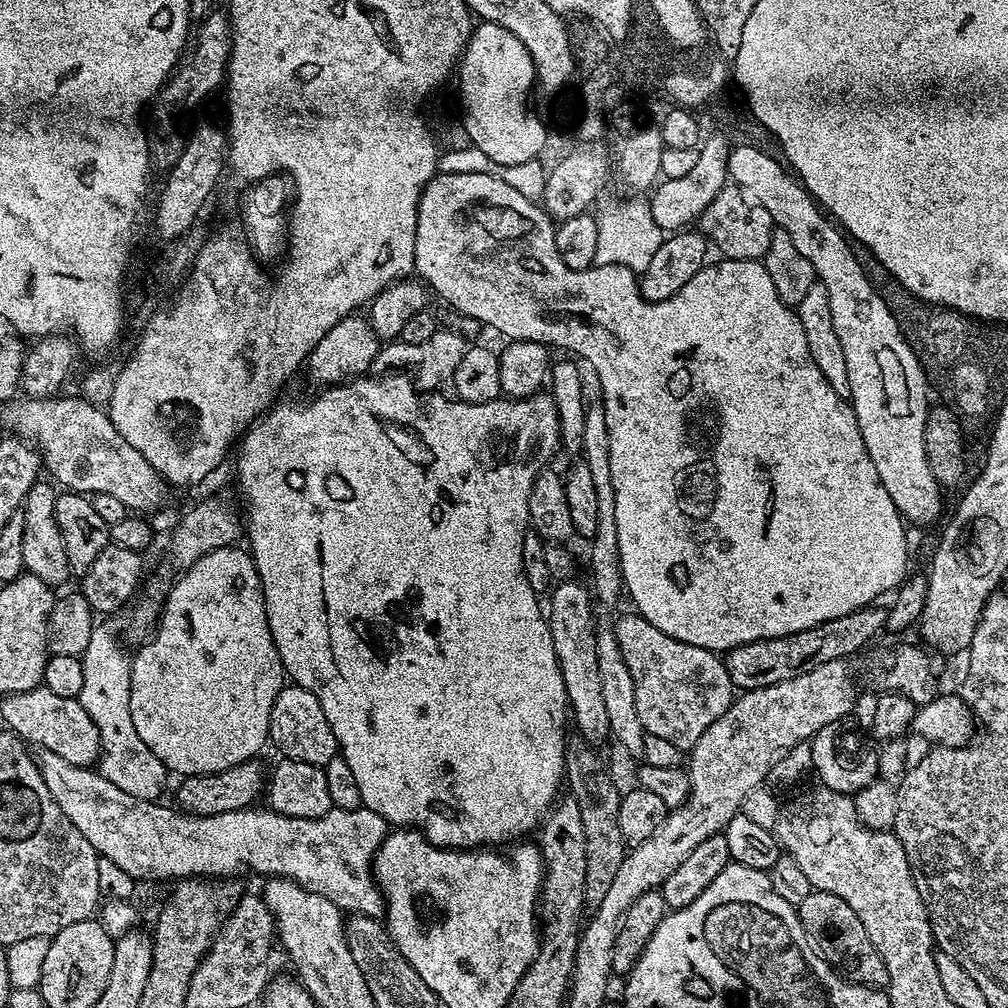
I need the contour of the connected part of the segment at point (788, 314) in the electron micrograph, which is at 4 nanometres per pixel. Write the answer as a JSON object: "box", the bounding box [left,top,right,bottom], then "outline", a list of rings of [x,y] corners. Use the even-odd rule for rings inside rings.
{"box":[414,171,909,654],"outline":[[[437,171],[432,181],[420,191],[418,202],[418,226],[414,234],[414,272],[417,277],[433,293],[436,292],[456,311],[460,316],[474,318],[485,329],[493,328],[501,332],[505,341],[525,340],[526,342],[538,342],[555,346],[555,344],[568,344],[568,348],[581,361],[588,360],[590,367],[596,371],[596,380],[600,383],[600,396],[606,414],[606,426],[610,430],[610,478],[614,482],[614,518],[618,526],[618,554],[620,555],[620,578],[623,591],[632,599],[631,607],[639,616],[646,618],[650,626],[658,626],[662,634],[670,634],[670,638],[678,638],[678,642],[686,642],[690,646],[702,646],[702,650],[710,650],[717,654],[726,654],[732,648],[742,646],[746,642],[758,642],[762,638],[778,638],[786,634],[798,634],[798,630],[810,630],[822,622],[830,622],[834,618],[842,618],[851,612],[857,612],[859,608],[869,607],[879,598],[883,592],[891,593],[899,589],[909,575],[908,569],[908,536],[904,533],[906,521],[894,506],[894,498],[886,494],[886,486],[882,486],[882,478],[878,478],[878,470],[874,470],[874,462],[870,462],[870,454],[866,454],[866,446],[862,442],[862,430],[858,430],[858,418],[854,414],[851,403],[845,397],[839,396],[822,378],[822,370],[818,370],[814,358],[810,358],[810,346],[806,346],[806,334],[802,331],[802,322],[797,318],[795,311],[789,305],[778,298],[774,290],[774,282],[766,270],[766,266],[758,260],[726,260],[721,259],[720,264],[709,263],[690,282],[678,290],[670,298],[662,302],[648,302],[640,293],[640,282],[637,273],[632,272],[626,266],[620,265],[595,265],[586,270],[570,270],[566,262],[562,262],[562,254],[558,254],[558,242],[556,241],[556,224],[551,216],[544,211],[543,207],[535,199],[527,197],[514,190],[508,182],[495,172],[486,174],[476,173],[442,173]]]}

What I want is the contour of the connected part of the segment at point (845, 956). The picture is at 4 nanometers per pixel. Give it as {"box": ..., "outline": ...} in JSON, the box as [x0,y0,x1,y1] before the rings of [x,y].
{"box":[798,891,888,989],"outline":[[[813,891],[806,894],[798,905],[800,921],[811,938],[824,961],[836,969],[845,980],[852,984],[865,984],[868,988],[883,989],[888,982],[886,962],[882,962],[882,954],[870,942],[870,934],[862,926],[862,921],[850,906],[838,894]]]}

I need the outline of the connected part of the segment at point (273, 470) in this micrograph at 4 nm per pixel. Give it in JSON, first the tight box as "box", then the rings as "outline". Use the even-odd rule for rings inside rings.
{"box":[239,374,570,850],"outline":[[[365,374],[342,384],[325,387],[313,400],[308,400],[305,404],[277,403],[249,428],[239,441],[240,496],[244,499],[242,512],[246,517],[246,540],[248,536],[249,544],[247,547],[250,549],[252,561],[258,570],[270,634],[274,638],[274,646],[282,658],[282,666],[287,679],[295,687],[310,690],[310,694],[314,694],[314,698],[318,698],[318,702],[322,706],[322,714],[326,714],[326,722],[330,722],[330,730],[334,730],[339,755],[343,756],[346,766],[350,766],[350,771],[353,772],[354,778],[358,782],[363,807],[378,814],[382,819],[388,821],[389,825],[395,826],[397,829],[415,828],[435,848],[484,850],[489,846],[504,846],[509,842],[519,841],[521,838],[527,837],[524,836],[527,832],[535,833],[541,827],[542,821],[548,815],[552,805],[556,803],[558,799],[556,791],[562,788],[562,781],[565,779],[564,749],[570,739],[568,695],[566,686],[562,682],[562,670],[558,666],[558,658],[554,654],[554,642],[550,639],[550,630],[541,597],[530,586],[530,582],[526,582],[524,559],[522,558],[522,542],[524,535],[530,530],[528,519],[530,490],[534,486],[534,478],[538,478],[538,474],[543,468],[549,467],[551,460],[548,459],[555,454],[556,448],[558,452],[561,447],[560,423],[556,403],[548,394],[525,396],[522,400],[501,398],[481,404],[467,404],[465,400],[459,398],[447,400],[446,397],[440,395],[444,394],[418,391],[415,383],[404,374]]]}

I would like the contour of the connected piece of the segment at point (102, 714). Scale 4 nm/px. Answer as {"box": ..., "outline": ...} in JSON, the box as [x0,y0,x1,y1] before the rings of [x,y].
{"box":[80,618,168,801],"outline":[[[108,618],[105,624],[97,623],[90,634],[90,646],[86,646],[82,657],[82,694],[80,705],[94,718],[100,739],[100,759],[98,770],[118,790],[126,790],[134,798],[159,801],[164,787],[168,784],[168,767],[138,738],[134,730],[134,718],[130,718],[130,678],[132,661],[129,653],[124,653],[116,645],[115,619]]]}

